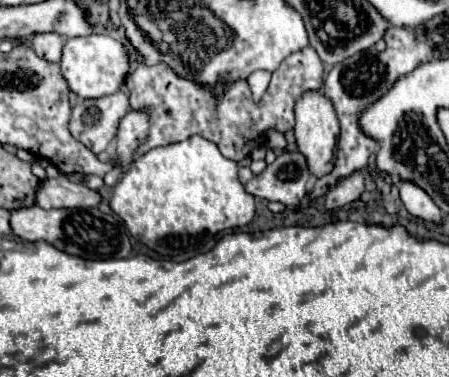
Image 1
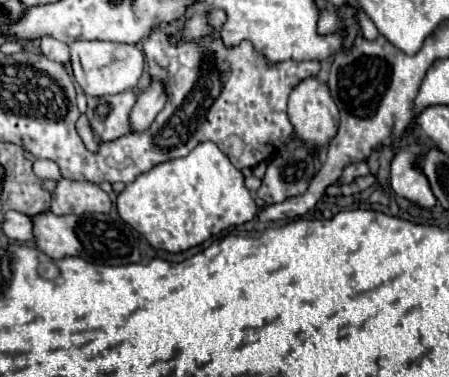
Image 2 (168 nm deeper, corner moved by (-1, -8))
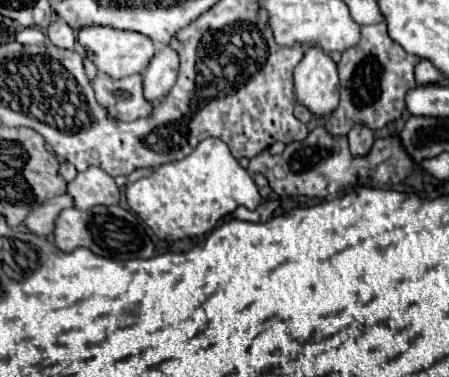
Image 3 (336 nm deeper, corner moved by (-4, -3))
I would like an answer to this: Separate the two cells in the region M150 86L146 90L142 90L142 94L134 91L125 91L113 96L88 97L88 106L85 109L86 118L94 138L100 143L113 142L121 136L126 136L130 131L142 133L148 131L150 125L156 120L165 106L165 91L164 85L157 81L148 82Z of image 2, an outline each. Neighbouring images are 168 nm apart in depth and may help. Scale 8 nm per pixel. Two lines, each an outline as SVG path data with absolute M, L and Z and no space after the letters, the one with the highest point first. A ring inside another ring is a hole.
M157 81L148 82L150 86L138 92L137 100L129 113L129 127L132 132L148 131L165 106L164 85Z
M134 91L101 98L88 97L85 114L94 138L100 143L108 143L129 134L129 113L136 100Z

